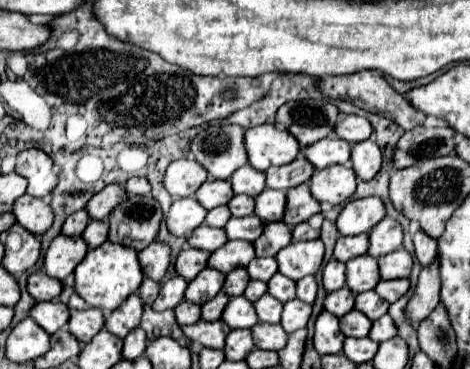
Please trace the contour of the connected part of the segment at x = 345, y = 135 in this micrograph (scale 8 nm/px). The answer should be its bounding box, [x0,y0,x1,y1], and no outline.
[334,115,372,143]

